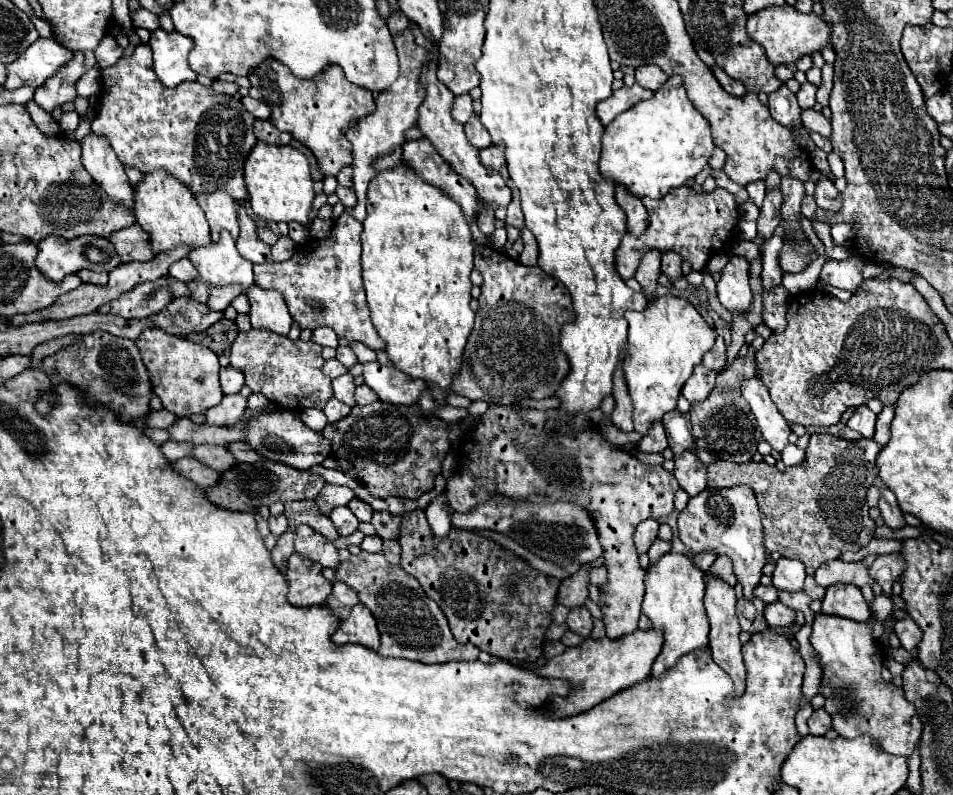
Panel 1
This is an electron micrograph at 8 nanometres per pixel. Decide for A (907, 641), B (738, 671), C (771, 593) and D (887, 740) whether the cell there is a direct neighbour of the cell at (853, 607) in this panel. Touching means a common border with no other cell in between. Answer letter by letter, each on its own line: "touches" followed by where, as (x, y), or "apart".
A: apart
B: apart
C: apart
D: touches (845, 617)

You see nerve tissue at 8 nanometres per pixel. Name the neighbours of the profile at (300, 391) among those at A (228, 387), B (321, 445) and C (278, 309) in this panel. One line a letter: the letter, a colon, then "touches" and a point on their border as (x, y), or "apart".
A: touches (239, 370)
B: touches (289, 409)
C: touches (270, 330)

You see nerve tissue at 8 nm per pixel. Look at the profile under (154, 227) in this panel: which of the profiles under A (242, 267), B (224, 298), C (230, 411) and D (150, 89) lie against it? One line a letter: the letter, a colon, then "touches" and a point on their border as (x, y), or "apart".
A: touches (202, 246)
B: apart
C: apart
D: touches (173, 177)

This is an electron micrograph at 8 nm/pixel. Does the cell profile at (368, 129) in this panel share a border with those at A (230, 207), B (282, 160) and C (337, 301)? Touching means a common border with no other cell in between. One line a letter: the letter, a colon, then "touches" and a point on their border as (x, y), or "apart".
A: apart
B: apart
C: touches (354, 217)

